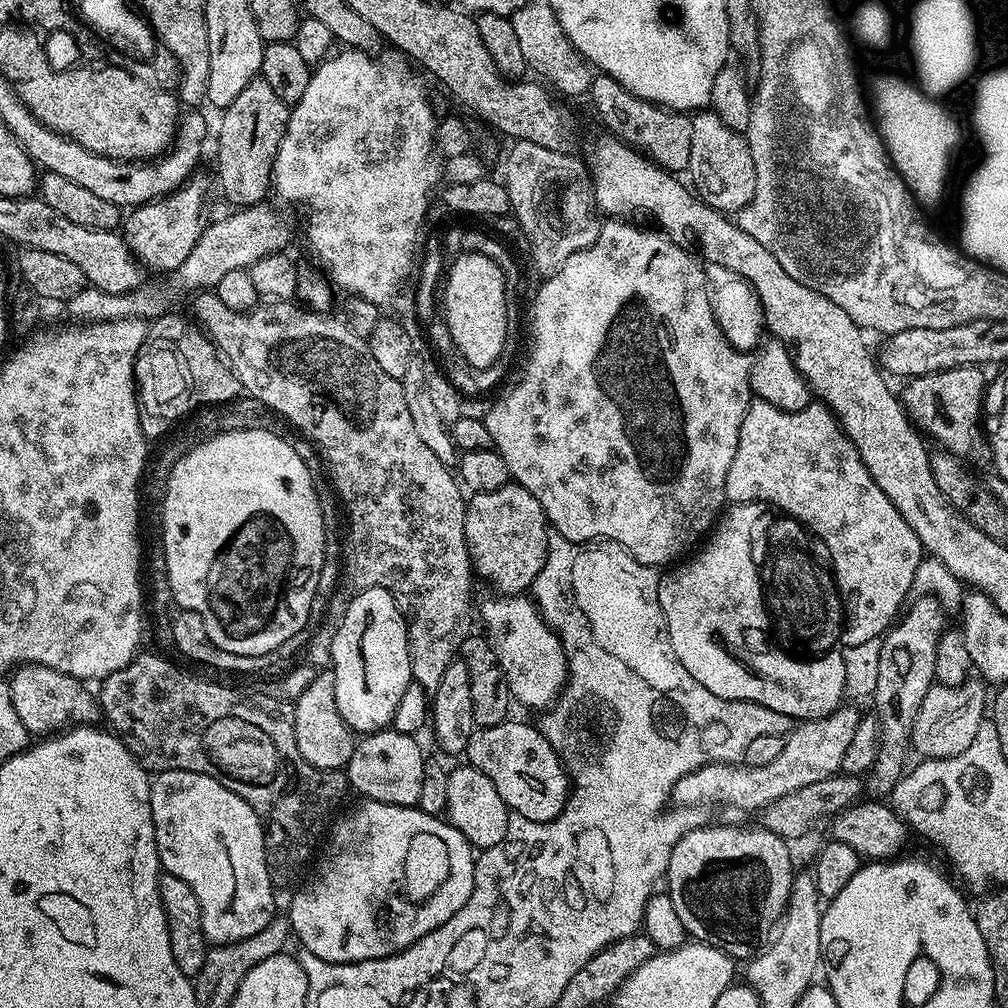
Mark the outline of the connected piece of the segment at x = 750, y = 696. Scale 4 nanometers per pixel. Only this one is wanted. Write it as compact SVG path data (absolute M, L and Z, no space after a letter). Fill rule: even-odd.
M732 504L719 517L718 523L711 529L706 543L695 553L697 556L689 564L684 564L685 562L677 563L673 567L677 567L673 572L667 573L665 571L661 575L660 585L658 586L658 602L662 606L664 627L668 634L668 641L678 658L678 662L682 662L682 666L686 666L686 671L697 682L702 682L702 686L706 686L706 690L710 690L710 694L718 694L718 698L723 700L752 700L755 704L761 704L770 710L778 710L778 714L786 714L796 722L826 718L835 708L841 707L843 700L840 699L845 699L846 696L844 690L845 662L843 651L837 650L834 654L828 656L828 660L820 660L820 664L792 664L792 660L784 660L784 656L780 656L780 652L772 652L772 648L768 648L768 640L764 640L764 608L760 608L758 577L756 572L752 572L752 560L748 560L748 528L752 528L752 520L756 520L756 516L760 516L760 504Z

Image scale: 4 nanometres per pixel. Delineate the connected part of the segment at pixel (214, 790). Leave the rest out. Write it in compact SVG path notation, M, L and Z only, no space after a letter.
M166 770L155 773L150 783L150 806L156 835L156 849L161 869L167 875L177 876L194 890L198 906L202 906L202 930L209 945L242 942L266 926L277 915L274 885L268 873L264 853L264 825L260 816L238 794L226 790L222 782L206 774L186 770Z

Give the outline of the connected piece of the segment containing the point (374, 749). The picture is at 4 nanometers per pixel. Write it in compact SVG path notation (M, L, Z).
M395 730L369 732L357 739L354 754L346 766L351 791L366 800L387 804L393 804L396 800L408 800L416 806L418 794L422 790L422 770L426 763L426 755L416 739L415 735Z

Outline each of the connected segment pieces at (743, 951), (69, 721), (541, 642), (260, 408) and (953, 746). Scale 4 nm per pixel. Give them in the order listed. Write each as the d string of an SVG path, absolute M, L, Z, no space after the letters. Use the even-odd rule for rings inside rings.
M762 826L708 827L695 828L674 846L668 863L666 895L674 902L685 933L693 941L714 946L733 960L744 962L761 947L760 939L777 927L788 907L794 875L792 852L788 849L791 847L789 841Z
M21 664L11 673L8 680L10 698L14 702L14 710L18 710L18 718L22 718L22 726L30 734L56 734L73 726L88 726L98 716L98 704L88 693L89 685L83 680L76 680L70 674L62 674L58 670L50 670L41 664Z
M491 594L479 601L478 616L484 619L483 631L492 643L494 654L504 671L513 701L528 708L547 709L556 703L568 679L568 659L564 643L544 620L535 600L527 595L501 596Z
M241 394L235 400L227 400L221 404L206 404L202 408L196 409L183 423L176 427L180 426L181 428L176 428L169 434L168 441L161 446L160 453L156 456L156 469L153 472L151 469L143 477L142 492L147 503L149 500L150 503L159 505L163 501L170 470L179 462L185 452L195 448L201 440L208 440L212 436L234 430L266 430L267 432L283 433L284 428L286 428L285 421L277 416L271 408L266 407L261 400L255 400L253 396L247 394Z
M980 678L963 680L958 686L946 686L933 683L932 689L922 698L920 713L916 725L912 727L911 747L917 757L929 760L950 758L954 754L962 754L970 742L974 742L974 734L986 720L986 684Z

